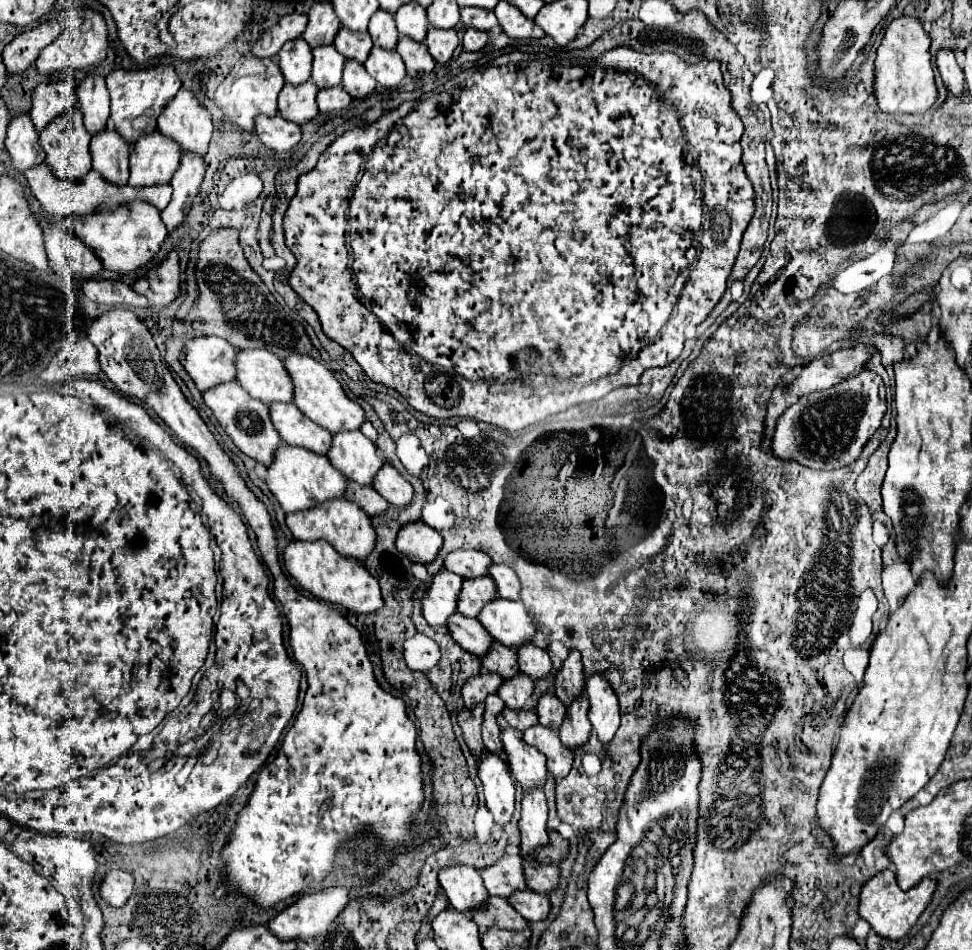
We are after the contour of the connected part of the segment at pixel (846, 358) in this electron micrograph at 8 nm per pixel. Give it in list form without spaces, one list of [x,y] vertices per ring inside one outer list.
[[[859,341],[849,349],[839,349],[831,355],[817,357],[803,367],[801,375],[793,381],[789,391],[791,395],[803,397],[803,395],[809,395],[811,391],[829,389],[849,377],[859,375],[859,371],[865,369],[867,361],[875,353],[877,351],[873,345]]]

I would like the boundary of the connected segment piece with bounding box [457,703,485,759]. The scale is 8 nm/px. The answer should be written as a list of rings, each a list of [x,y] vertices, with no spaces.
[[[483,703],[477,705],[475,709],[463,709],[457,717],[461,729],[463,729],[463,735],[465,735],[465,743],[467,747],[471,749],[471,753],[479,759],[481,757],[481,751],[485,751],[485,745],[481,743],[481,727],[483,727],[483,713],[485,713],[485,707]]]

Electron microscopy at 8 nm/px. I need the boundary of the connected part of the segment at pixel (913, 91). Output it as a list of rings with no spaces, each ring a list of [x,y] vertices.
[[[907,15],[893,19],[883,35],[875,59],[875,83],[873,93],[877,105],[883,113],[917,113],[923,115],[937,101],[937,85],[931,67],[929,53],[931,37],[925,33],[923,25]]]

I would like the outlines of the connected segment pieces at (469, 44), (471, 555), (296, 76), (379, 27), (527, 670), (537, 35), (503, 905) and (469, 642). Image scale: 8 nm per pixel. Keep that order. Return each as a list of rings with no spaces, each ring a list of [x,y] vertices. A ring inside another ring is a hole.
[[[467,29],[463,35],[463,49],[465,51],[481,51],[487,45],[487,33],[479,29]]]
[[[459,549],[445,557],[445,569],[465,579],[489,575],[491,565],[493,559],[485,551],[477,551],[477,549]]]
[[[303,39],[285,43],[279,51],[279,67],[287,83],[305,83],[311,77],[311,47]]]
[[[379,9],[369,23],[369,35],[373,39],[373,43],[381,49],[395,49],[397,41],[399,41],[399,31],[395,27],[395,19],[391,13]]]
[[[527,643],[527,645],[519,647],[517,649],[517,659],[519,659],[521,673],[531,677],[531,679],[545,679],[553,673],[551,657],[547,655],[547,651],[539,649],[533,643]]]
[[[499,1],[499,5],[493,11],[499,19],[499,25],[507,33],[507,37],[511,37],[511,39],[541,39],[541,37],[545,37],[543,29],[537,27],[533,21],[529,21],[517,7],[513,7],[505,1]]]
[[[491,897],[487,909],[473,913],[473,921],[479,927],[499,927],[499,929],[529,929],[529,921],[523,919],[505,897]]]
[[[455,613],[449,619],[449,631],[451,637],[469,653],[485,657],[485,653],[489,651],[489,645],[493,645],[491,635],[485,631],[485,627],[481,627],[481,623],[477,623],[477,619],[467,619],[461,613]]]

